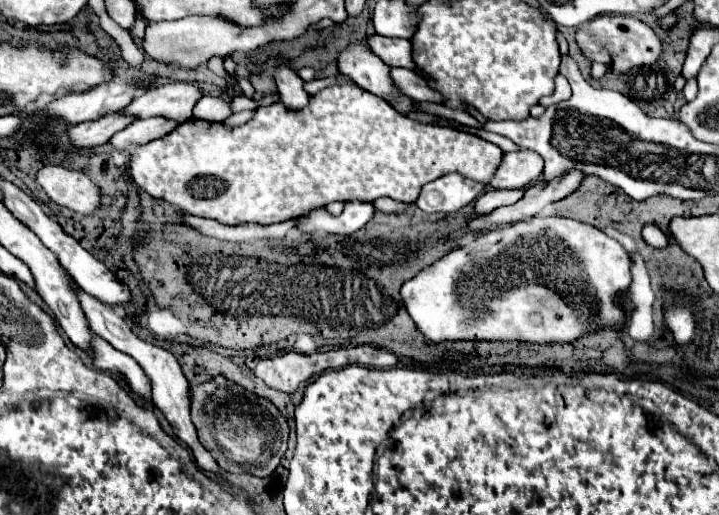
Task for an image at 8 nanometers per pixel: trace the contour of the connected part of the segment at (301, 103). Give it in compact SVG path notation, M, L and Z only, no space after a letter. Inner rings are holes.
M279 63L279 67L275 69L275 81L277 81L277 93L279 93L279 101L293 111L301 111L303 107L307 107L309 103L309 93L303 89L303 79L291 69L287 67L287 63Z

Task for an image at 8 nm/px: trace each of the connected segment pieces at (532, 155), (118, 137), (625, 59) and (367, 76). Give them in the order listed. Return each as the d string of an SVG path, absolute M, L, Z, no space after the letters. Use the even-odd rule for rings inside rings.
M519 149L503 155L503 163L491 179L493 189L525 189L543 171L543 157L531 149Z
M153 117L153 119L145 119L145 121L133 121L123 131L115 133L109 139L109 143L115 149L127 149L131 143L149 143L149 141L173 131L173 127L177 127L177 123L161 121L161 117Z
M601 15L577 29L579 49L589 63L605 63L613 75L623 75L635 67L651 67L661 59L663 43L645 23L629 15Z
M363 43L349 45L339 55L339 71L349 75L359 87L367 89L373 95L379 95L383 99L395 97L395 109L401 113L411 111L411 99L393 89L393 83L389 81L389 67L373 55Z

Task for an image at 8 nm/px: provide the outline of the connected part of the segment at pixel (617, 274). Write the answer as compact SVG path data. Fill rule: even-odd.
M535 215L535 217L525 219L525 221L517 221L517 223L501 225L493 231L485 231L479 237L475 237L473 241L469 241L467 245L451 249L445 257L441 257L433 265L419 271L413 279L403 283L401 299L403 299L407 313L415 321L417 329L433 343L443 343L443 341L523 341L523 343L537 343L537 345L573 343L573 341L585 337L587 333L593 333L599 329L615 329L615 331L625 329L627 311L623 305L617 303L617 297L625 295L629 291L629 285L633 281L631 279L631 265L633 265L631 253L617 239L605 235L597 227L569 219L569 217L559 217L559 215L555 215L555 217Z

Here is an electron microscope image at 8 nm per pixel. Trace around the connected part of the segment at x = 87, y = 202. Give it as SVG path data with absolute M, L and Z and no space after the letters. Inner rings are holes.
M47 165L37 173L37 183L57 205L69 207L71 211L89 215L99 205L99 189L81 171Z

